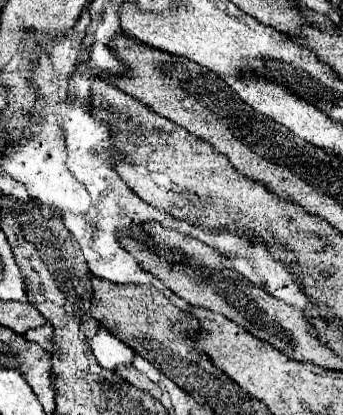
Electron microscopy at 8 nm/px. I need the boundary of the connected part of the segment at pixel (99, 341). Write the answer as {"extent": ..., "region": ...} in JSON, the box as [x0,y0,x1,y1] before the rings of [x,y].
{"extent":[90,328,134,370],"region":[[[106,328],[98,330],[98,334],[90,340],[90,346],[96,360],[104,368],[116,370],[120,364],[130,364],[134,358],[134,350],[126,346],[122,340],[118,340],[114,334],[110,334],[110,330]]]}

